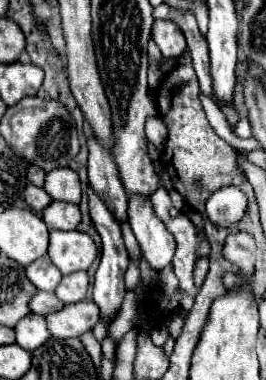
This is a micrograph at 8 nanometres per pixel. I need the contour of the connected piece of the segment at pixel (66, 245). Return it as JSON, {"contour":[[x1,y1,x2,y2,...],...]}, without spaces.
{"contour":[[50,231,48,257,64,275,74,271,86,271,98,255,98,249,90,235,82,231]]}

